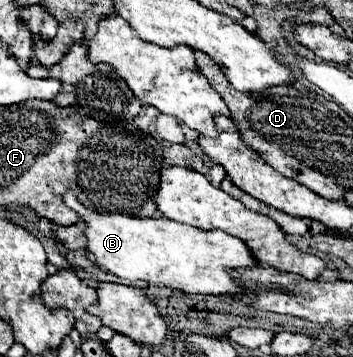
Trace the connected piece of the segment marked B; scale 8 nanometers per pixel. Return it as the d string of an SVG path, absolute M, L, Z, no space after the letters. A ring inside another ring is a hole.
M65 192L63 200L69 208L73 208L83 222L87 222L87 252L93 254L93 262L99 264L101 270L111 272L119 278L127 280L147 280L155 286L167 286L171 290L181 290L189 294L213 294L213 296L223 296L223 294L241 294L241 292L261 292L261 290L275 290L275 286L267 284L243 284L237 282L231 276L231 270L239 268L253 268L259 262L251 256L251 250L241 244L239 238L233 238L231 234L223 230L199 230L193 226L185 226L175 220L167 218L131 218L125 214L97 214L87 210L79 200L75 198L73 192Z

